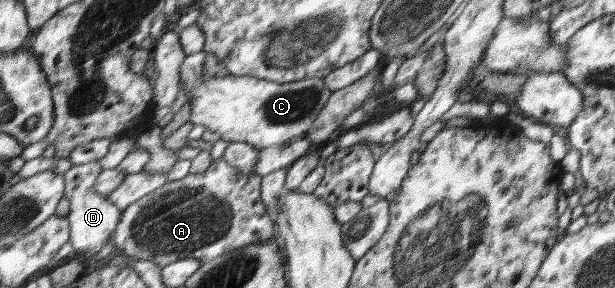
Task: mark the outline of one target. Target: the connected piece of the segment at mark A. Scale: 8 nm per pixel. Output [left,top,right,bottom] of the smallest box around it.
[110,158,277,267]

